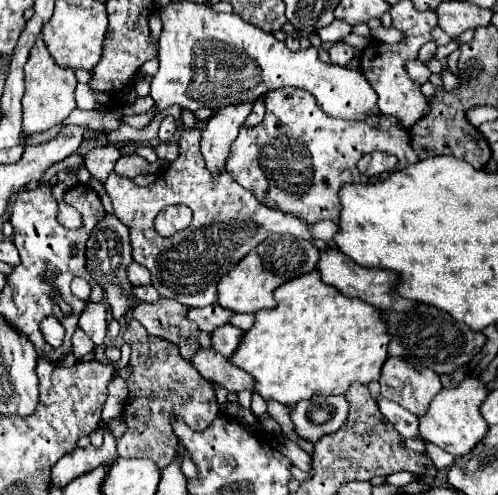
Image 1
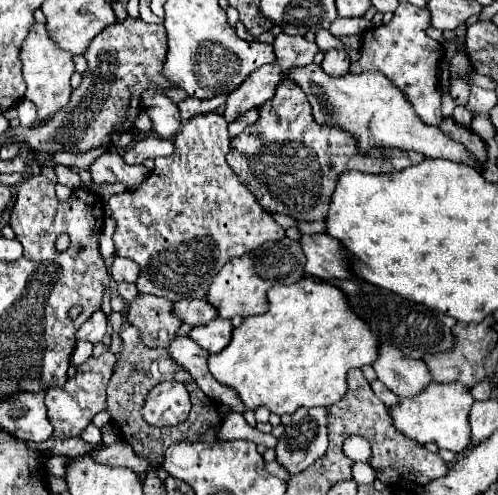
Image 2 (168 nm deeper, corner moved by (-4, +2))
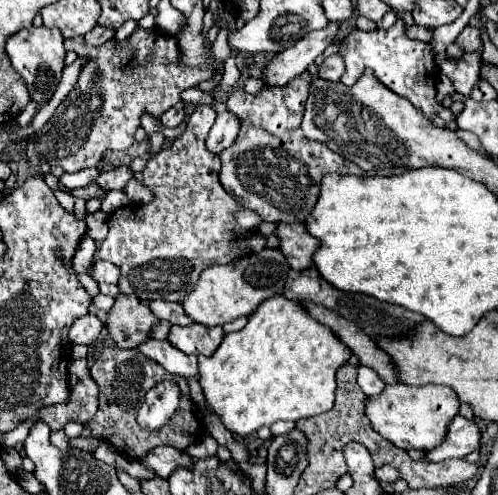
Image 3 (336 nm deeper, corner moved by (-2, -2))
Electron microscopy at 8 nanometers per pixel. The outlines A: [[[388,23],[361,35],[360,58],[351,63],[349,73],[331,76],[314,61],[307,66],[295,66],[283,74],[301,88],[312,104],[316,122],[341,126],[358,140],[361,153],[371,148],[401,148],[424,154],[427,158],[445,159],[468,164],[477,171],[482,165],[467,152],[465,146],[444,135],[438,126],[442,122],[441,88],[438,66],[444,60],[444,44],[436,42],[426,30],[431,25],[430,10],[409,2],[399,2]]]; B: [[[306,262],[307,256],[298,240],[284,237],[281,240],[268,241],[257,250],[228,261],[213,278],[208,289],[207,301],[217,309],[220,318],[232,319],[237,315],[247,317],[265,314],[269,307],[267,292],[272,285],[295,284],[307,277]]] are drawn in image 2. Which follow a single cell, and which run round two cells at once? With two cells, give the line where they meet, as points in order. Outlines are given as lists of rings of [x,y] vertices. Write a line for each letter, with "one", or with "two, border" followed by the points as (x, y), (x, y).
A: two, border (349, 73), (368, 70), (379, 71), (399, 90), (413, 111), (423, 121), (437, 126)
B: one

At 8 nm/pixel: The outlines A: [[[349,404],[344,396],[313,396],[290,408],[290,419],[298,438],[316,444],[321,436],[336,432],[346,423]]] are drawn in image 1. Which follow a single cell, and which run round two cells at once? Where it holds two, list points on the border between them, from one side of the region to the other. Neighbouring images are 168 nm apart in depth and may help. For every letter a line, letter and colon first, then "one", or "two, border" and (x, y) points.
A: one

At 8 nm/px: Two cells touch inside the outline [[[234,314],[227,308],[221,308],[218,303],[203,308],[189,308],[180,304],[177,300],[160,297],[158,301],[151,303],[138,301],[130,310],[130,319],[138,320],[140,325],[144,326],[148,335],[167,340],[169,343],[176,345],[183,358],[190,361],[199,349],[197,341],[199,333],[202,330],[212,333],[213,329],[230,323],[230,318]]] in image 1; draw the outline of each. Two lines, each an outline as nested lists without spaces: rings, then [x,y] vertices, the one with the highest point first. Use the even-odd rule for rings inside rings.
[[[159,298],[151,303],[138,301],[130,310],[130,319],[138,320],[148,335],[167,340],[190,361],[199,349],[197,324],[187,317],[186,307],[177,300]]]
[[[218,303],[203,308],[189,308],[187,311],[188,319],[197,324],[200,331],[212,333],[213,329],[230,323],[230,318],[234,312],[228,311],[227,308],[221,308]]]

